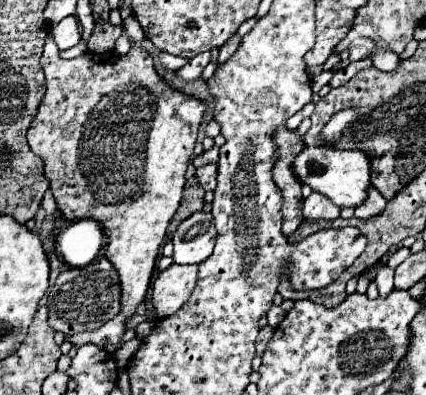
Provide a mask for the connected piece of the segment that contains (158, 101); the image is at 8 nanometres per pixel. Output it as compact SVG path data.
M48 35L40 65L46 75L46 93L28 129L28 145L44 159L44 175L50 179L50 189L62 215L70 221L96 219L104 227L108 237L106 259L118 269L122 283L122 313L96 331L72 335L70 341L75 350L72 348L68 355L73 358L78 348L86 343L100 348L120 345L126 319L134 315L136 307L144 301L156 257L166 237L166 227L182 199L186 167L192 159L192 149L196 145L198 127L206 113L206 103L172 89L156 73L150 53L142 47L132 47L122 57L116 51L108 51L106 55L92 55L88 51L66 61L60 57L52 35Z

